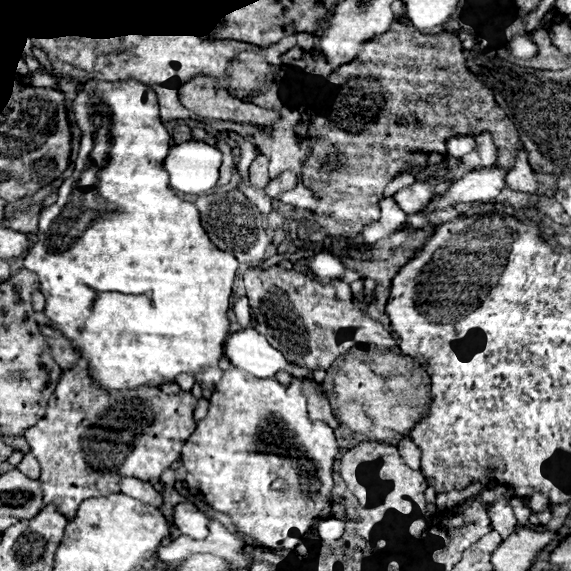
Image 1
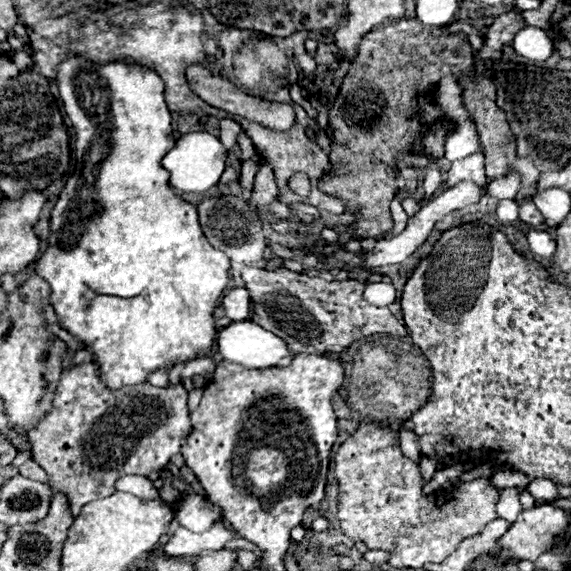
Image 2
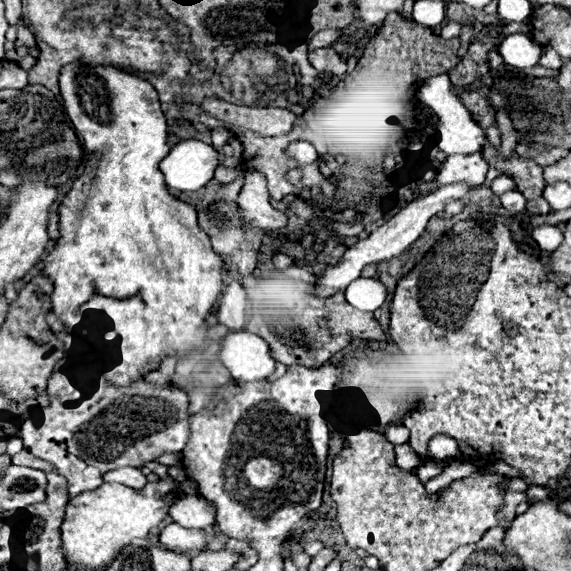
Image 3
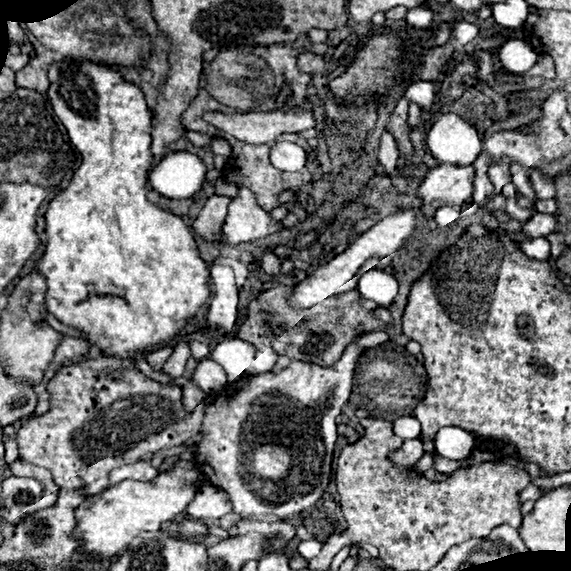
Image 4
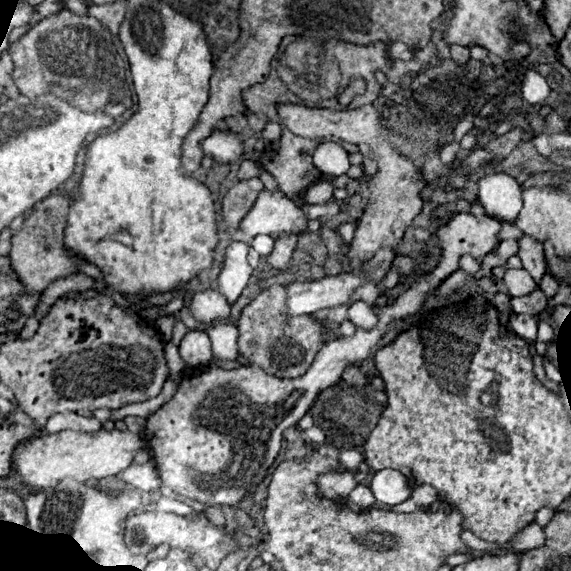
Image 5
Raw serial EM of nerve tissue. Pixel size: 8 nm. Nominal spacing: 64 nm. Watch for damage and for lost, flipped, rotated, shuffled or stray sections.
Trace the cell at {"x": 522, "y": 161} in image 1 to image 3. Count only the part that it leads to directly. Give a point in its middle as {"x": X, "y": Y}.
{"x": 503, "y": 183}

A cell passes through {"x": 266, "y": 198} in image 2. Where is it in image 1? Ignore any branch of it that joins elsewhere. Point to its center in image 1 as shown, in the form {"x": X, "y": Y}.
{"x": 258, "y": 171}

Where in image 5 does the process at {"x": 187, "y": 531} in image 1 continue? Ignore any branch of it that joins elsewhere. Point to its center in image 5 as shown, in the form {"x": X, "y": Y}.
{"x": 143, "y": 478}

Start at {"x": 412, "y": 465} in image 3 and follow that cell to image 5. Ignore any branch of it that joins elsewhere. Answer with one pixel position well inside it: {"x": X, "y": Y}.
{"x": 335, "y": 486}

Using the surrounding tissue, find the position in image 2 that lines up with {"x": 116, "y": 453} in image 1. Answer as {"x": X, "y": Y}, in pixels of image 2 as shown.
{"x": 116, "y": 455}

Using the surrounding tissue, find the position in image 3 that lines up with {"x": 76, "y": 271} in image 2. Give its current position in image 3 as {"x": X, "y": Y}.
{"x": 75, "y": 271}

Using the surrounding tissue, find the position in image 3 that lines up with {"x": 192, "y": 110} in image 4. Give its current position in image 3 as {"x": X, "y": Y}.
{"x": 204, "y": 105}

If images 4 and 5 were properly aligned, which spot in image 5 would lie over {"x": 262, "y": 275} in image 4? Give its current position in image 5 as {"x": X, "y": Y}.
{"x": 276, "y": 267}

